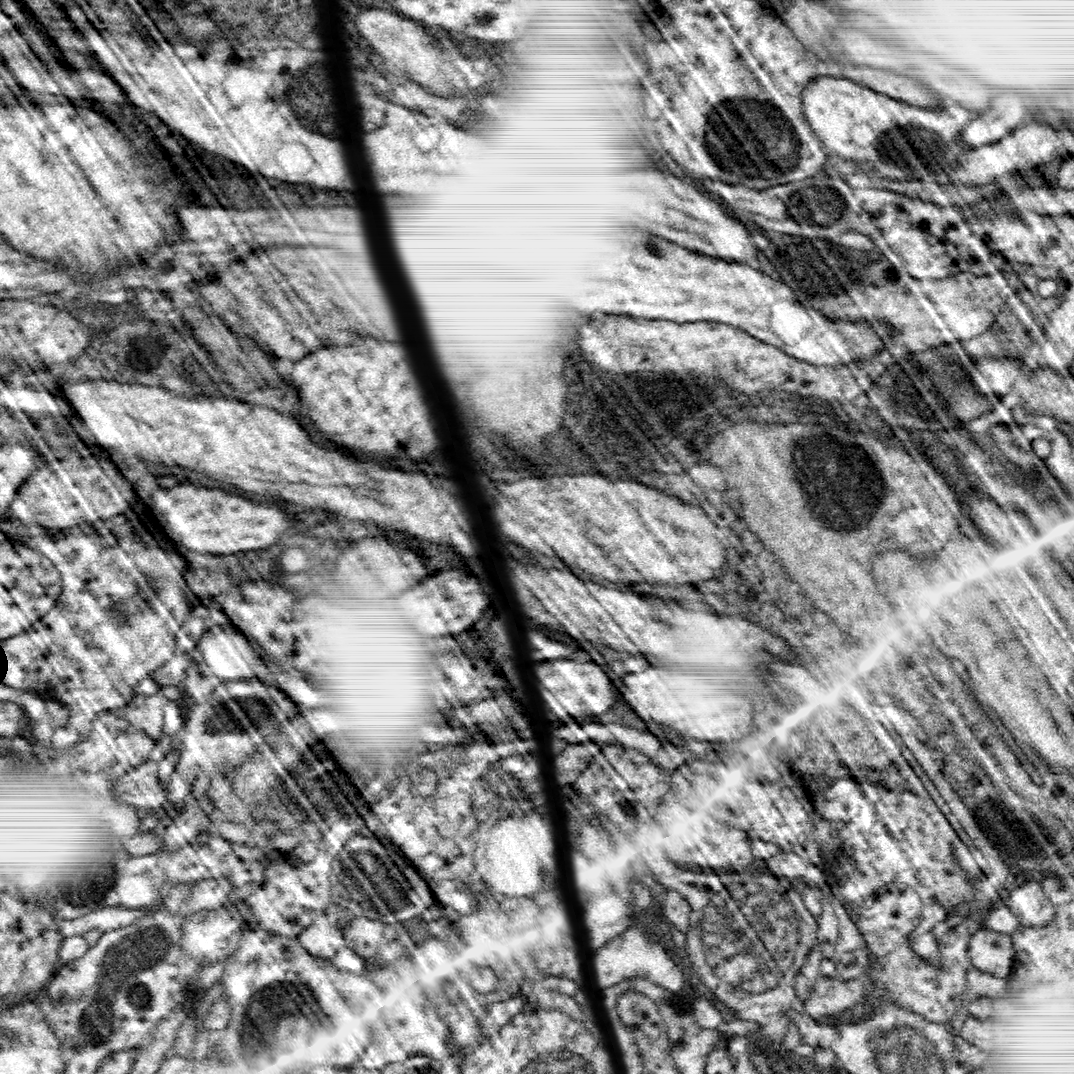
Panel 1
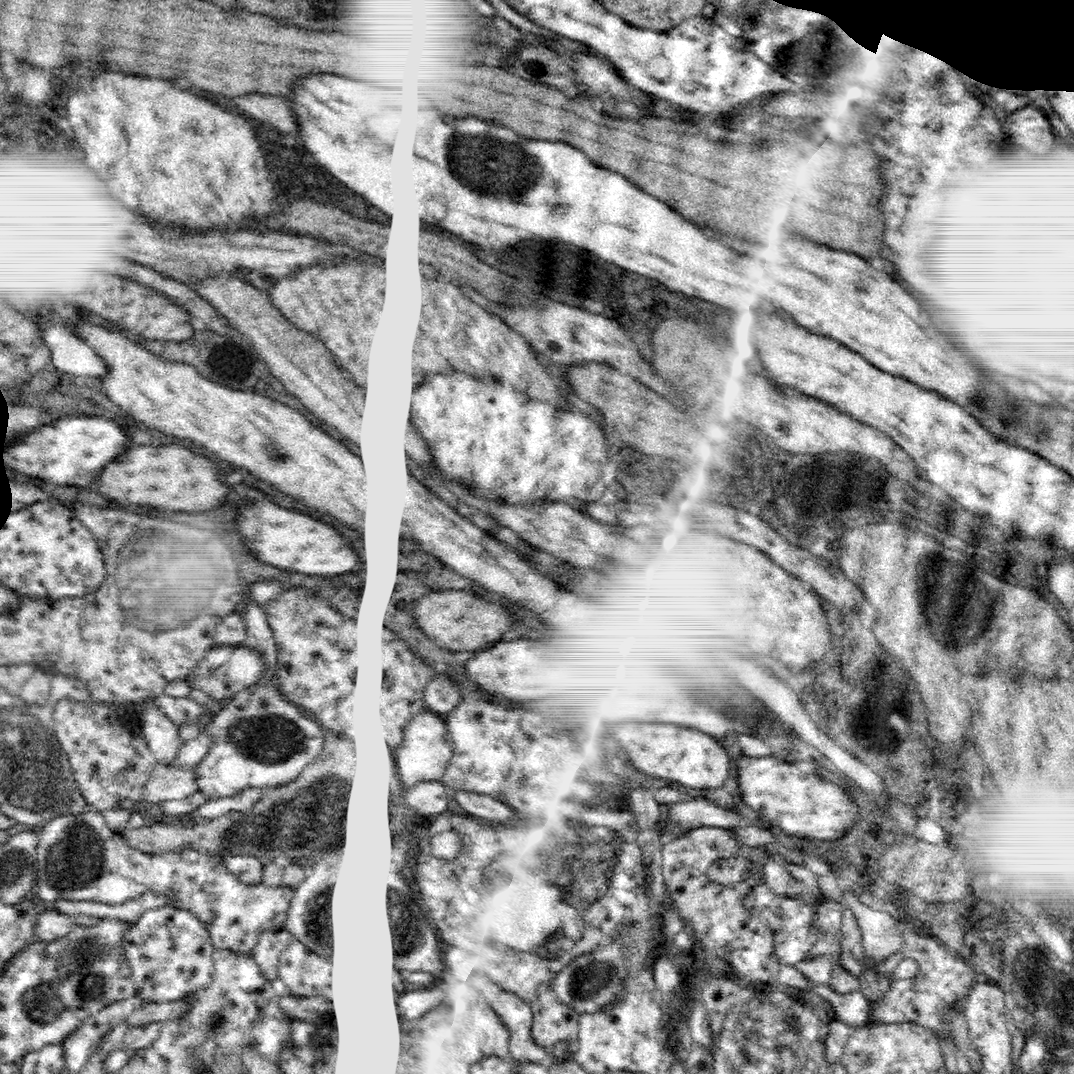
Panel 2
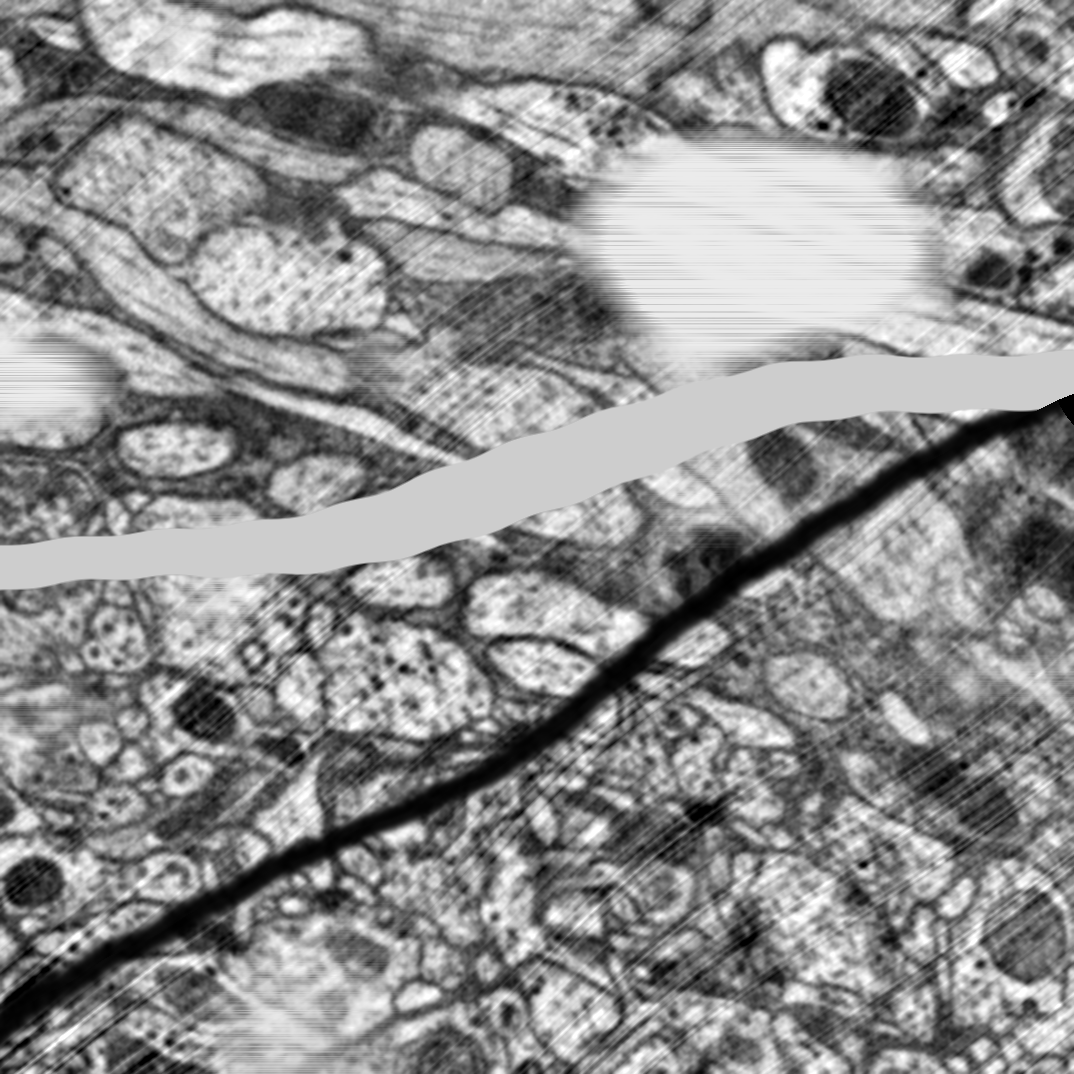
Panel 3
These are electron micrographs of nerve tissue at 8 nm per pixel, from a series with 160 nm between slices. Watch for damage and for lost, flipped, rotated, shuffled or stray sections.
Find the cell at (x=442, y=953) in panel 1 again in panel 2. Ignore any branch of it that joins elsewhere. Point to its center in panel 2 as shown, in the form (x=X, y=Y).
(x=413, y=1005)

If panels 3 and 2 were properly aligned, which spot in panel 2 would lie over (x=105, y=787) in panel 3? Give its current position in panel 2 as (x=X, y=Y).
(x=170, y=794)

